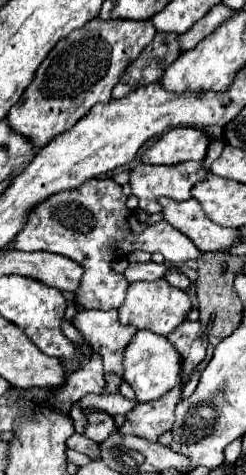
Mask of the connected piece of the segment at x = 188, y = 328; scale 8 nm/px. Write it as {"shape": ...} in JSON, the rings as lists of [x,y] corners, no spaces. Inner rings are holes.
{"shape":[[[182,321],[172,333],[166,337],[182,359],[182,385],[188,383],[188,375],[198,367],[198,363],[206,355],[206,333],[198,321]]]}

